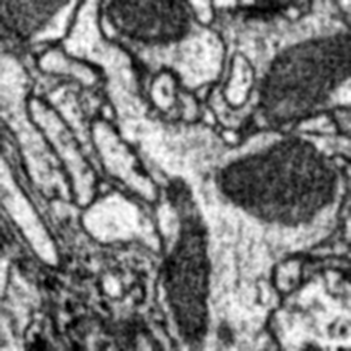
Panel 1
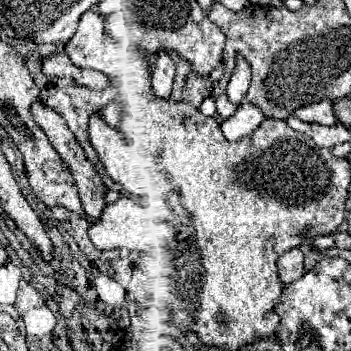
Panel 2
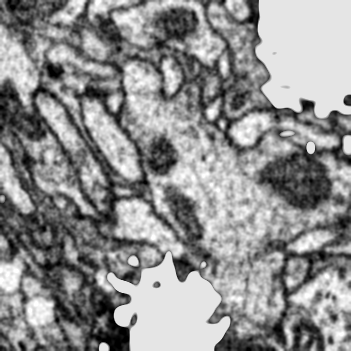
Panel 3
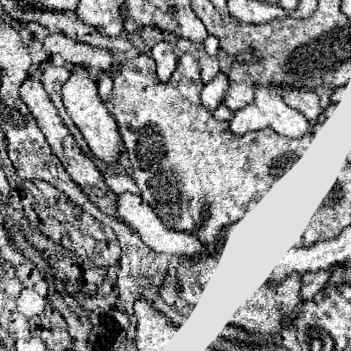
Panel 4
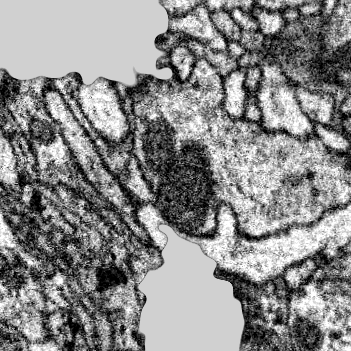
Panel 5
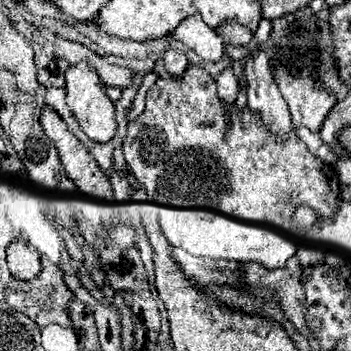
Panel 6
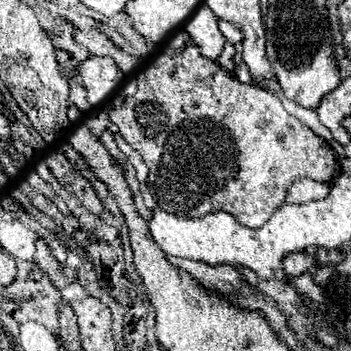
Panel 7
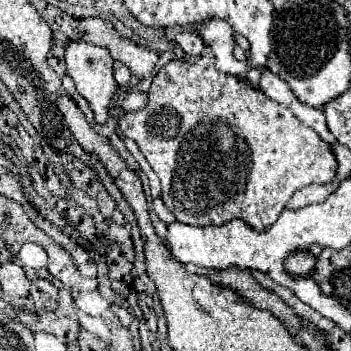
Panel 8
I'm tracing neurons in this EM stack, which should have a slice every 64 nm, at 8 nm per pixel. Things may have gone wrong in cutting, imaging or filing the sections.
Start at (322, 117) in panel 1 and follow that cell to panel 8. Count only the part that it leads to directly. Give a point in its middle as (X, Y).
(311, 50)

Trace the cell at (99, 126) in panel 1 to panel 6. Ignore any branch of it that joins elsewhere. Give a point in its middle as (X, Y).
(86, 95)

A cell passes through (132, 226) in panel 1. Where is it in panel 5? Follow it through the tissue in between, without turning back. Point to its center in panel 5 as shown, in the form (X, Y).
(260, 261)

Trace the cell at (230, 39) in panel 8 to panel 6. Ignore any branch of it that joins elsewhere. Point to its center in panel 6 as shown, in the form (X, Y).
(203, 39)

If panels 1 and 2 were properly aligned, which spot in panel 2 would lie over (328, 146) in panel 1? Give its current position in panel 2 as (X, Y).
(327, 138)

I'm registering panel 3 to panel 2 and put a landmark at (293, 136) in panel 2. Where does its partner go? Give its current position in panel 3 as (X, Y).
(294, 144)

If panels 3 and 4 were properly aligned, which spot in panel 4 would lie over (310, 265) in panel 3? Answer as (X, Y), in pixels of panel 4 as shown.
(326, 275)

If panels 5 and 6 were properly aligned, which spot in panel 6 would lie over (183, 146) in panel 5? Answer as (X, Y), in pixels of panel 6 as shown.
(174, 157)

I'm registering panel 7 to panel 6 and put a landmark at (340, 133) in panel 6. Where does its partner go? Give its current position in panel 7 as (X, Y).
(340, 116)

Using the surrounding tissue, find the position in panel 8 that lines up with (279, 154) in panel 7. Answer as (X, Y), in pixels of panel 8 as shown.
(286, 160)

